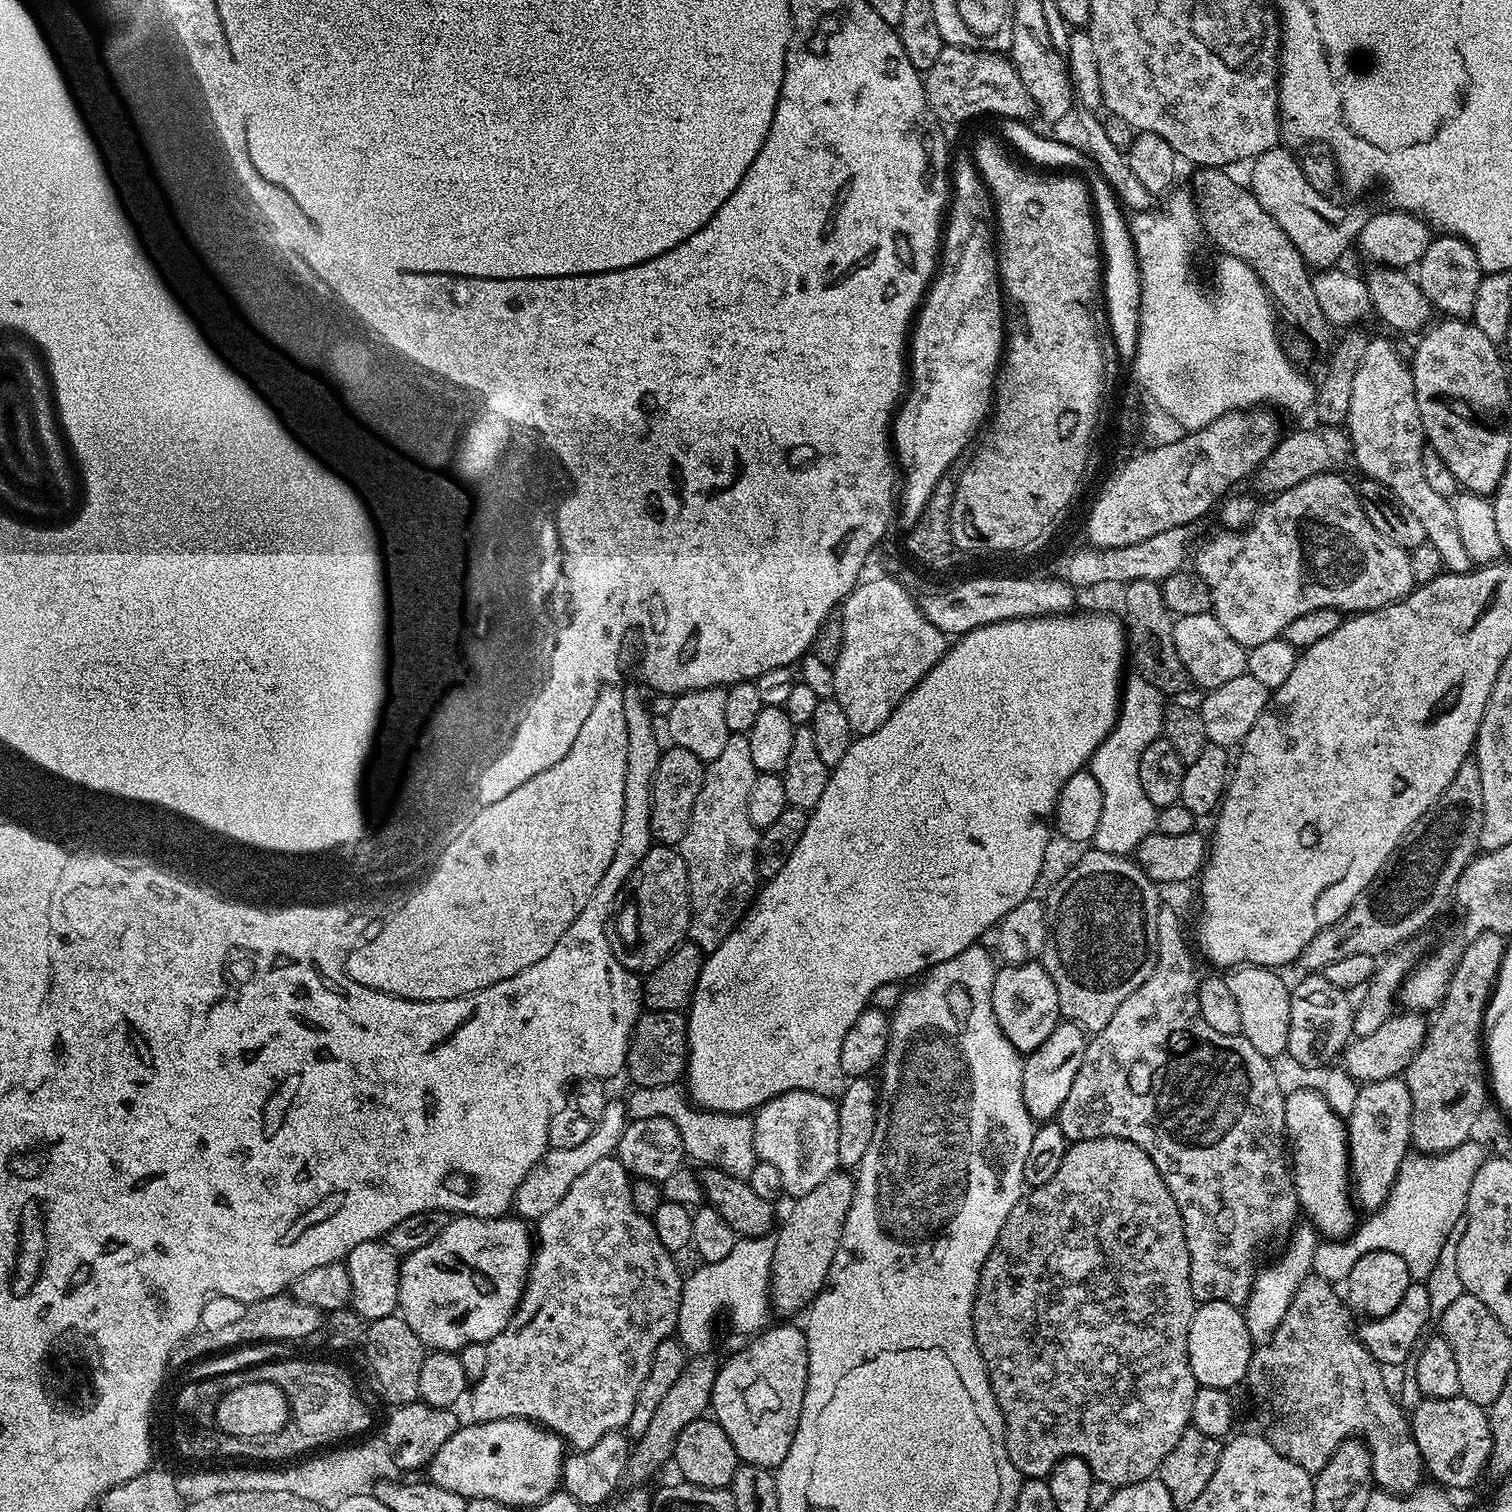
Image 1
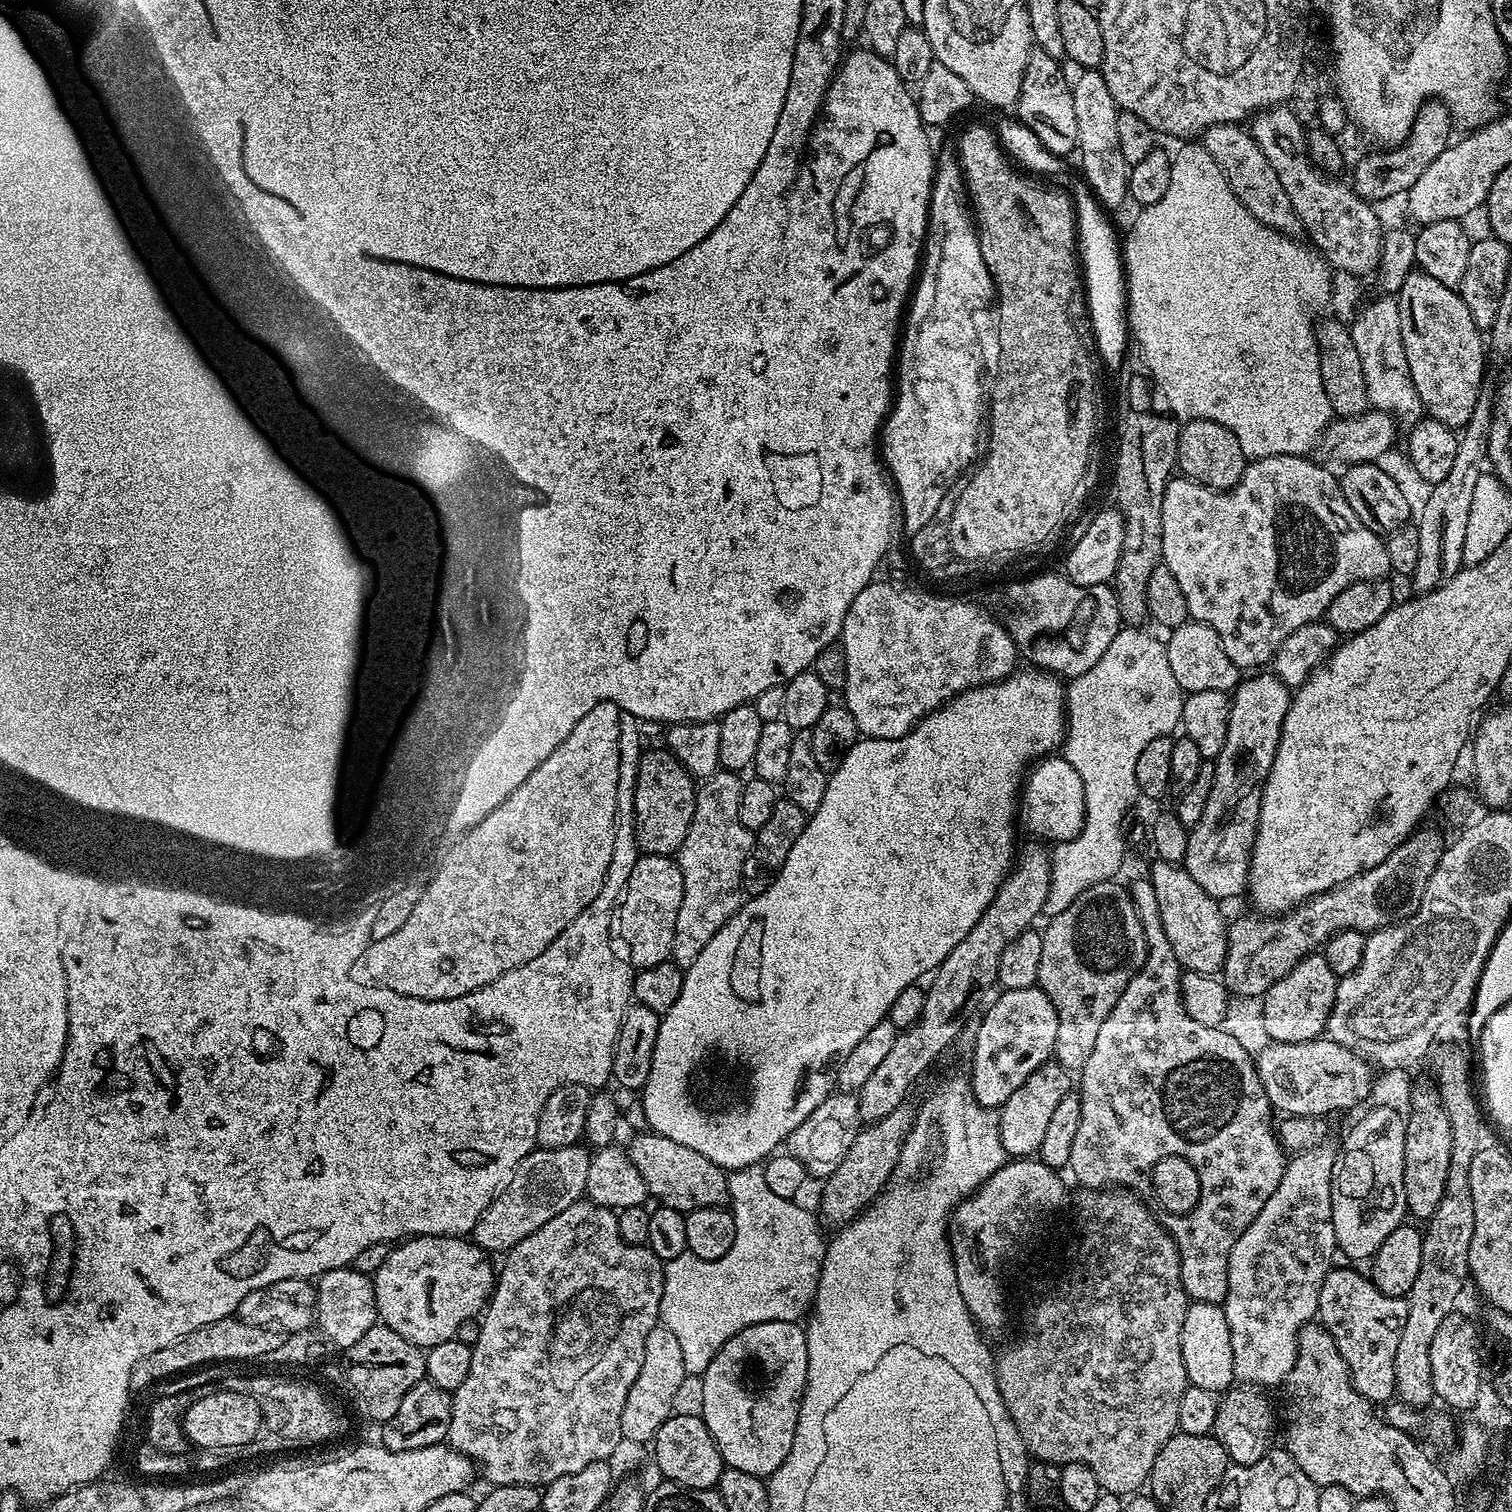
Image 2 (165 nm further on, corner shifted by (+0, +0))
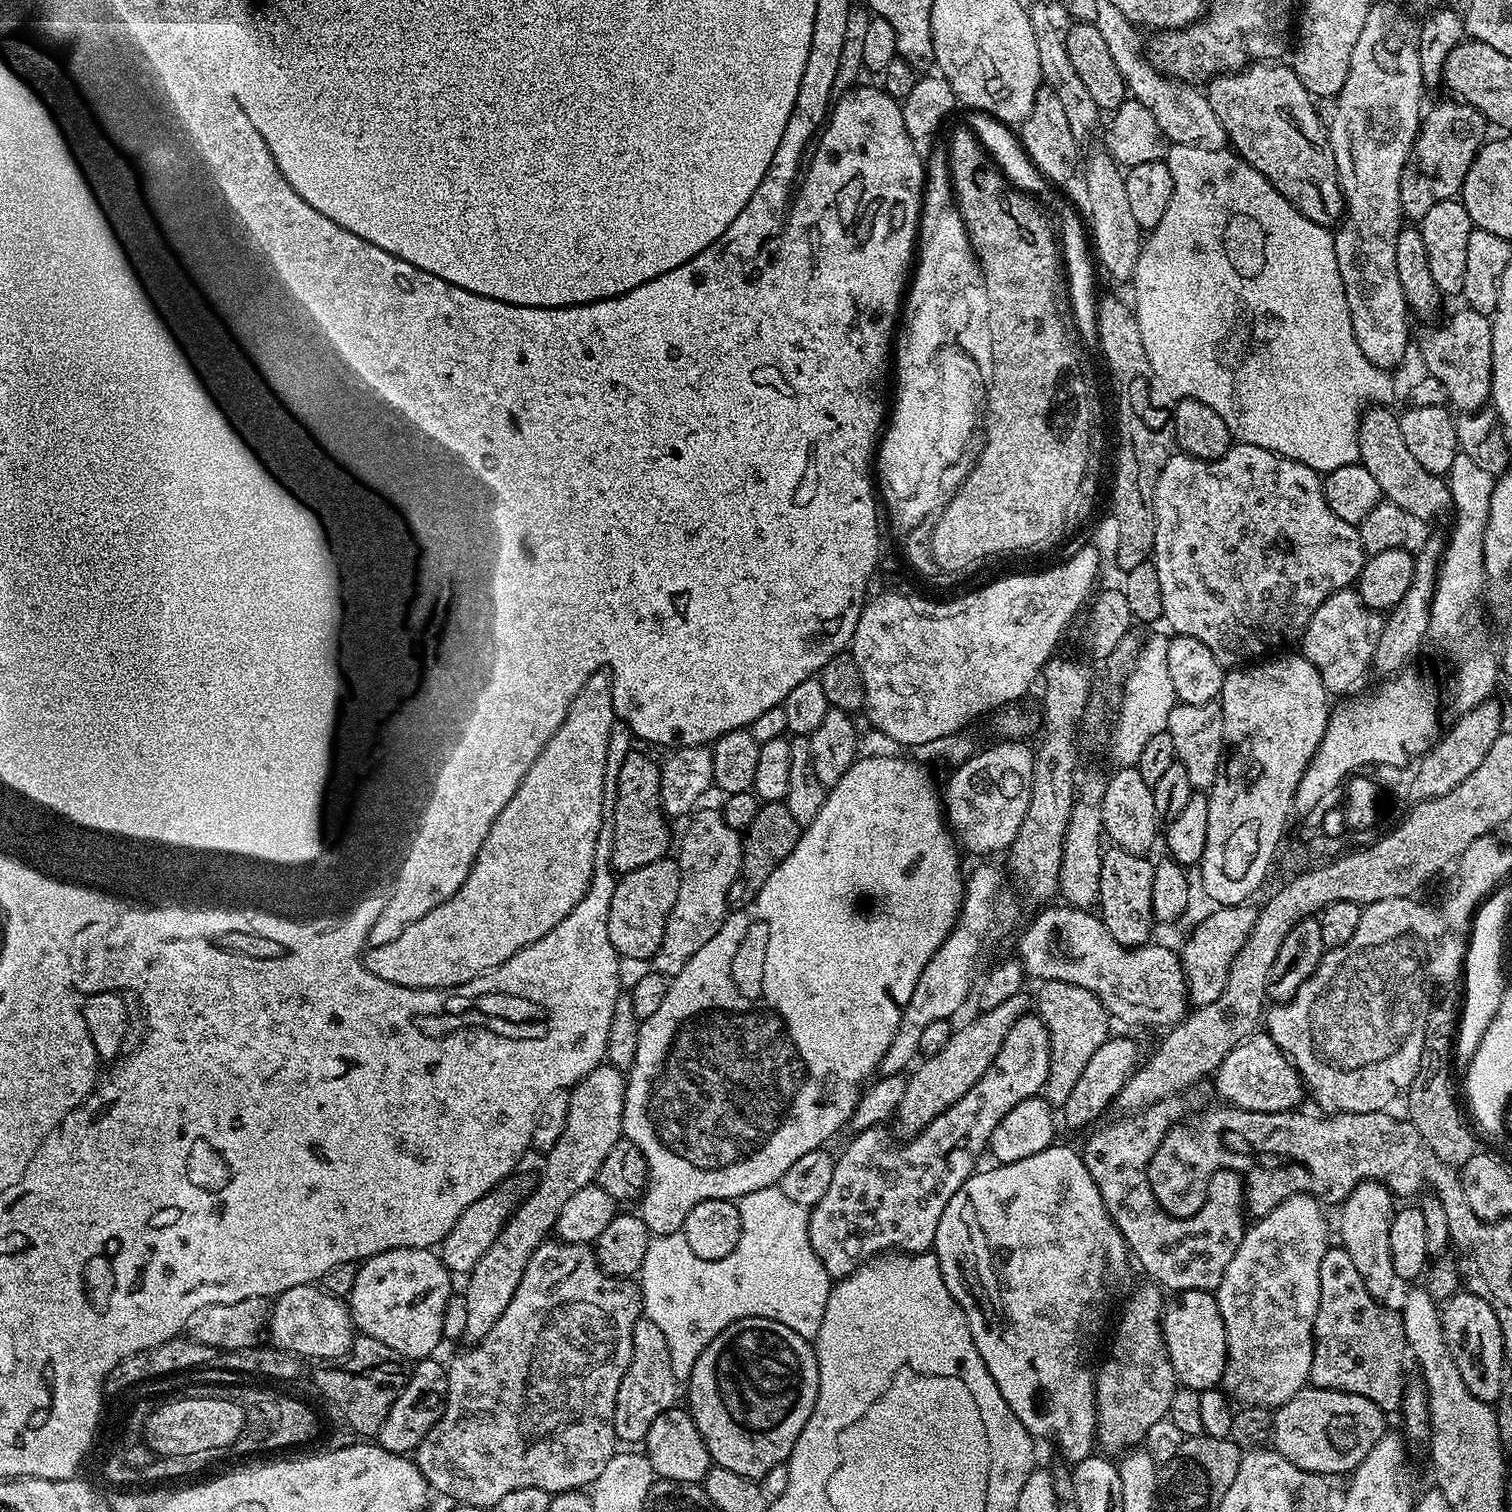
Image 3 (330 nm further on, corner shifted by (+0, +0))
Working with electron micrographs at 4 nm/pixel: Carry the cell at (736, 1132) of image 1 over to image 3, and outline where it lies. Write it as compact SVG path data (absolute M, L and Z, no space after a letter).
M779 1186L754 1190L740 1197L738 1207L742 1234L738 1238L738 1246L734 1246L726 1258L698 1262L691 1254L676 1256L675 1235L653 1236L646 1250L646 1258L642 1258L638 1273L642 1316L654 1322L654 1326L658 1326L666 1337L666 1346L670 1346L670 1366L677 1382L687 1382L702 1350L706 1350L706 1346L710 1346L710 1342L714 1342L714 1338L718 1338L726 1326L742 1318L770 1318L774 1322L782 1322L782 1326L790 1326L794 1334L812 1342L826 1314L826 1302L834 1280L810 1244L809 1209L786 1198Z

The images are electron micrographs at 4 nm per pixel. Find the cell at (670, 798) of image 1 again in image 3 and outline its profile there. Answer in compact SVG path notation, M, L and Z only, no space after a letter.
M633 750L626 754L618 774L618 802L614 805L612 828L612 869L617 874L642 870L650 862L658 862L669 855L668 843L672 832L668 829L669 817L660 805L660 764L644 752Z

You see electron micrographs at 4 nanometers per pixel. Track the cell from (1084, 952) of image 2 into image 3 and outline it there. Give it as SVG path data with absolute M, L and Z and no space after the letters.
M1057 980L1043 981L1039 988L1036 1000L1034 996L1034 1008L1050 1034L1050 1070L1042 1095L1049 1104L1062 1106L1066 1098L1070 1098L1078 1078L1082 1078L1082 1070L1086 1070L1094 1050L1110 1039L1110 1017L1100 999L1090 990Z

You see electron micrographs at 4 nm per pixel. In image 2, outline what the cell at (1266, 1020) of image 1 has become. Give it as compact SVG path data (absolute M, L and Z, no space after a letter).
M1153 859L1150 879L1154 886L1154 894L1158 898L1158 911L1162 913L1162 927L1166 930L1166 938L1174 950L1174 958L1178 958L1184 972L1197 972L1211 976L1219 973L1224 966L1228 949L1228 924L1220 913L1221 901L1216 900L1184 867L1170 862Z

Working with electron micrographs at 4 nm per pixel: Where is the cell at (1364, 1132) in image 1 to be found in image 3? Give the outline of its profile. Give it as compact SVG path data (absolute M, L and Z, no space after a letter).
M1364 1180L1338 1208L1338 1229L1342 1232L1344 1248L1350 1254L1350 1262L1354 1262L1354 1270L1362 1274L1366 1290L1370 1290L1374 1299L1381 1302L1387 1301L1392 1287L1397 1287L1398 1284L1390 1258L1390 1222L1394 1212L1388 1207L1392 1203L1394 1197L1385 1184L1376 1180Z

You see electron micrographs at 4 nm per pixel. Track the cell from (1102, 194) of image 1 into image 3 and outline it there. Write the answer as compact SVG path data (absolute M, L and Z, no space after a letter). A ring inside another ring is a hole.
M975 110L967 113L966 121L969 131L975 133L980 144L987 149L988 154L995 161L997 167L1013 187L1018 188L1039 200L1039 203L1047 210L1056 212L1060 222L1058 224L1058 248L1063 255L1064 270L1067 273L1068 300L1071 304L1071 315L1075 324L1081 331L1081 337L1092 339L1096 336L1096 272L1094 267L1094 256L1090 251L1090 236L1086 231L1085 221L1076 214L1075 210L1065 202L1058 190L1054 189L1051 181L1045 179L1044 175L1034 166L1015 131L1007 124L1001 123L996 117L985 112ZM1056 191L1056 192L1054 192ZM1050 209L1050 210L1049 210ZM1092 264L1093 268L1092 269ZM1096 271L1096 272L1095 272Z

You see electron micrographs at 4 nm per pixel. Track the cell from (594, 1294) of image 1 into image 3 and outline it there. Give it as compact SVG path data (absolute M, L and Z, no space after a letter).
M549 1238L534 1250L530 1262L526 1262L526 1274L518 1282L518 1290L514 1290L514 1298L510 1298L510 1306L494 1322L490 1334L477 1344L465 1347L453 1358L448 1369L448 1397L446 1410L438 1422L422 1438L415 1450L414 1459L420 1468L420 1473L428 1479L428 1487L433 1493L441 1492L449 1496L450 1501L459 1504L469 1504L483 1510L491 1510L494 1502L500 1501L510 1490L526 1490L537 1488L553 1494L557 1492L575 1492L587 1489L593 1485L607 1462L618 1451L618 1441L614 1430L614 1406L618 1402L618 1386L622 1386L622 1378L630 1366L632 1357L632 1335L635 1324L642 1319L639 1283L628 1278L608 1276L600 1268L595 1251L586 1244L568 1244L559 1238Z

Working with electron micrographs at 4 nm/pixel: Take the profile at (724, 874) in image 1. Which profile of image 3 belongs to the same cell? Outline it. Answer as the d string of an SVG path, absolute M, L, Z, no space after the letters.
M723 811L699 812L687 821L688 829L680 840L678 898L674 902L674 910L670 910L670 918L666 918L662 946L658 946L650 961L655 971L669 978L682 974L686 962L690 962L690 958L694 958L694 954L698 954L698 950L702 950L702 946L718 934L720 923L730 911L728 895L742 876L740 863L744 845L741 833L726 826Z

